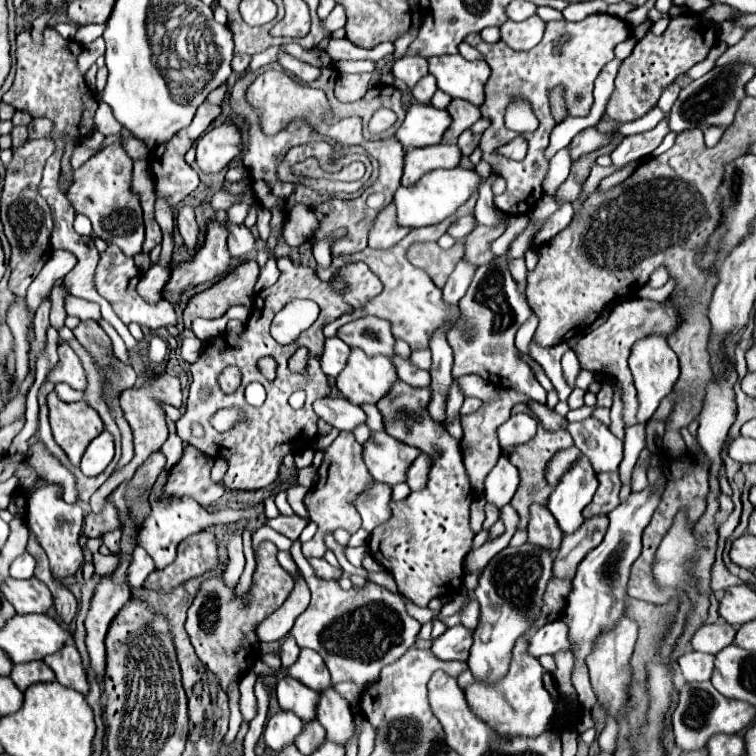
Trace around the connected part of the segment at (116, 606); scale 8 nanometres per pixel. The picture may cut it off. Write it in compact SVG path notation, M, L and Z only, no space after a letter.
M120 552L118 554L122 558L122 564L118 566L118 570L112 576L104 576L100 580L100 584L96 586L94 598L92 598L92 606L86 618L86 646L90 652L90 660L92 660L92 668L98 674L98 680L102 682L104 676L104 664L106 664L106 648L104 648L104 638L108 632L108 626L112 622L112 618L120 612L120 608L130 600L130 592L128 592L128 584L126 584L126 568L132 560L130 554Z

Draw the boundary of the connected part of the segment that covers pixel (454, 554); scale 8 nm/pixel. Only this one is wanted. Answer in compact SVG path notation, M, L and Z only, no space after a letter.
M398 380L392 392L376 404L384 416L384 428L392 438L420 448L434 460L426 488L412 492L402 502L390 502L392 518L370 536L370 554L384 556L374 558L394 576L398 592L418 606L428 606L432 598L450 596L462 588L464 556L470 552L474 540L468 512L474 490L462 464L460 444L442 424L430 418L428 402L430 388L412 388Z

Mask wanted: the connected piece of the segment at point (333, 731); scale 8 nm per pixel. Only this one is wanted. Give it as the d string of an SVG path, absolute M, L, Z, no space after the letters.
M334 688L320 694L316 720L326 728L326 738L334 744L344 746L344 740L352 738L354 716L350 704Z

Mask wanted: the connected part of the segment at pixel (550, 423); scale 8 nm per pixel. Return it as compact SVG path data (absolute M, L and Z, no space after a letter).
M531 400L527 402L527 406L530 406L530 410L542 420L542 424L544 424L546 430L560 430L560 428L568 426L568 420L562 418L562 416L558 416L546 404L538 404L538 402Z

